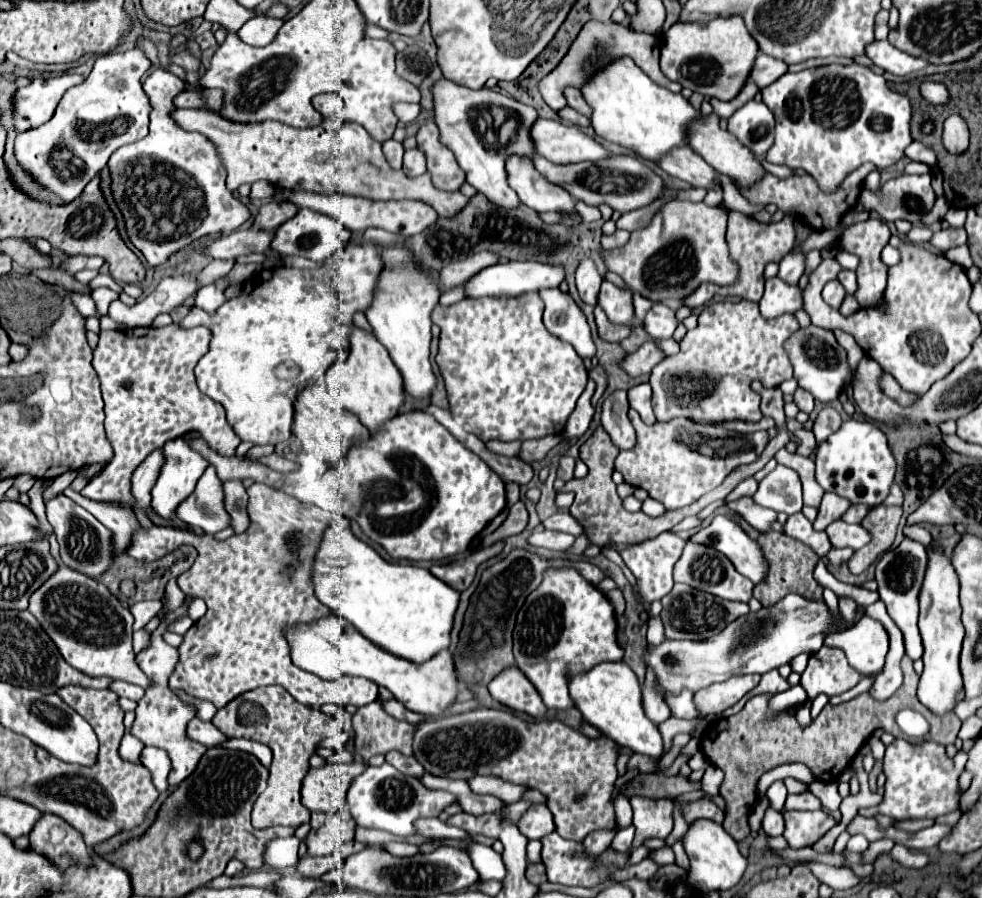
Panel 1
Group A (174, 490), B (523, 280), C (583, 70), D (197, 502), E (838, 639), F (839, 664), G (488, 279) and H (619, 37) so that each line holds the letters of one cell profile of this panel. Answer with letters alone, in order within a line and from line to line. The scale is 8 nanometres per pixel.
A
B G
C H
D
E
F

